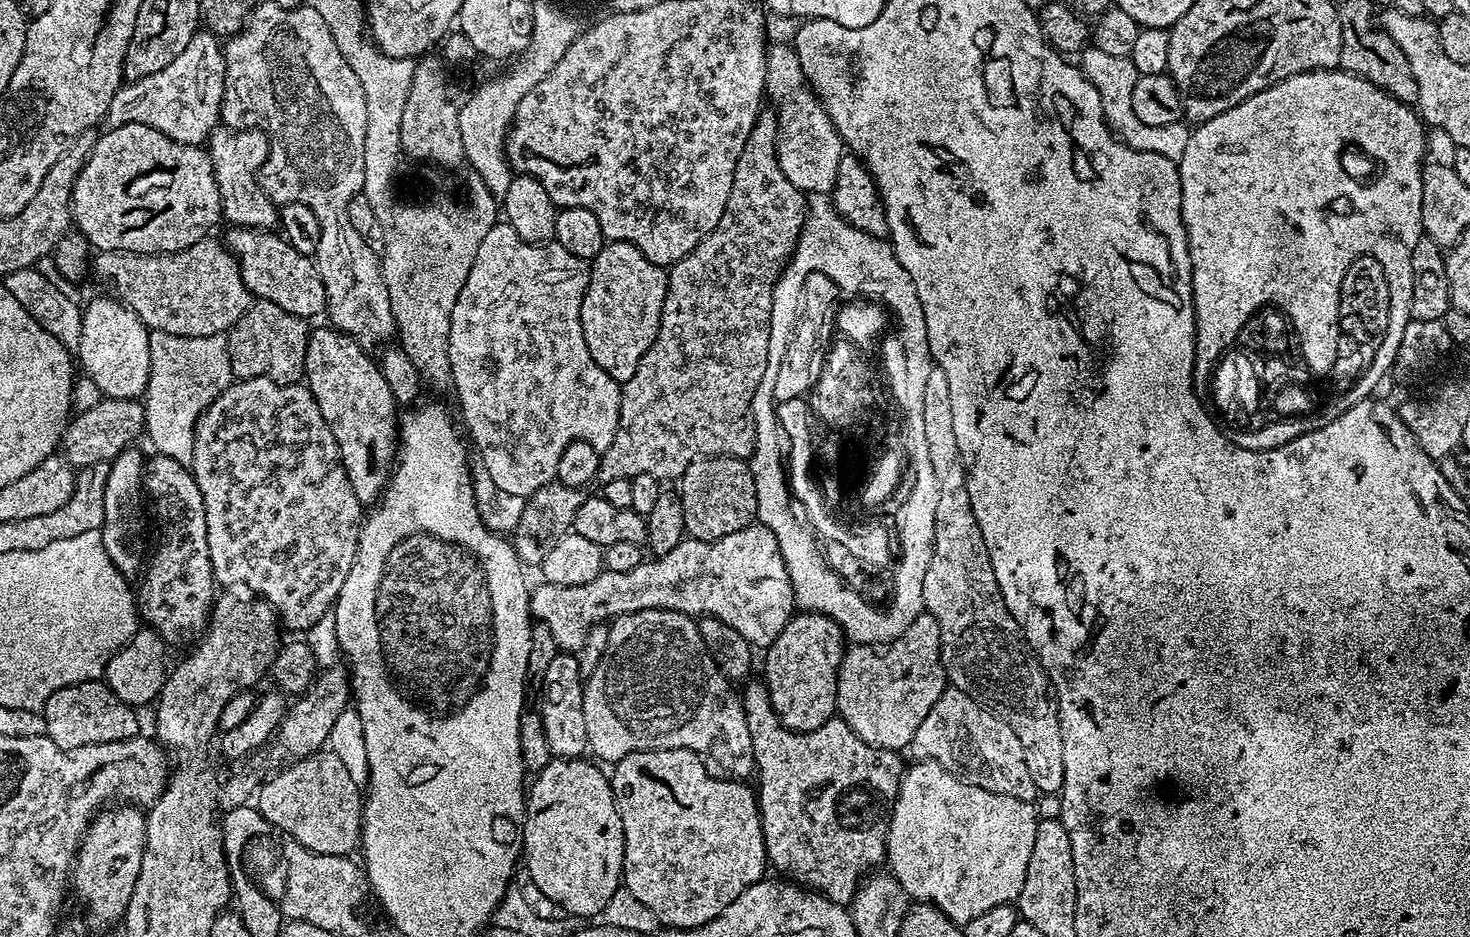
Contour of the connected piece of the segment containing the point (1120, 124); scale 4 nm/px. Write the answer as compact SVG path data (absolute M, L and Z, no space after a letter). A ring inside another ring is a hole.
M1089 46L1079 53L1078 67L1092 83L1094 90L1098 90L1106 122L1122 143L1129 144L1134 150L1162 154L1162 158L1170 158L1177 162L1182 158L1182 154L1186 154L1186 145L1192 137L1192 128L1187 123L1149 126L1147 122L1142 122L1142 118L1138 118L1138 114L1134 114L1134 86L1141 74L1130 56L1106 54L1106 50Z

